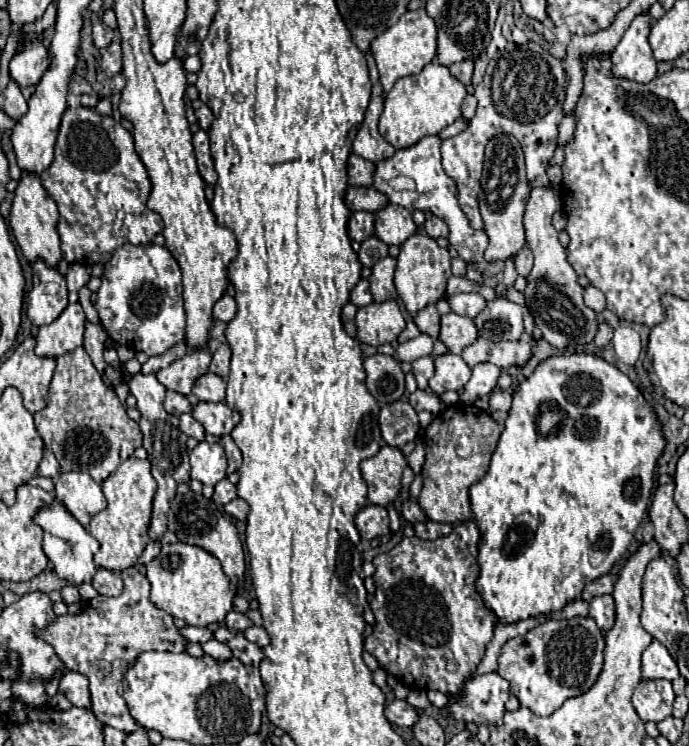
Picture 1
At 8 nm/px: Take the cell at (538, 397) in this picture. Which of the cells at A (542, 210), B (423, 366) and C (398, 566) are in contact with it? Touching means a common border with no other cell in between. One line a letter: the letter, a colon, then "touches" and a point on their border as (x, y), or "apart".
A: touches (572, 352)
B: apart
C: touches (478, 574)

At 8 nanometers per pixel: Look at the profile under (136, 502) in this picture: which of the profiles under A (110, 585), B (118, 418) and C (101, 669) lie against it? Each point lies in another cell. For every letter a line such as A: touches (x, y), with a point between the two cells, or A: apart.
A: touches (109, 569)
B: touches (117, 467)
C: touches (128, 567)

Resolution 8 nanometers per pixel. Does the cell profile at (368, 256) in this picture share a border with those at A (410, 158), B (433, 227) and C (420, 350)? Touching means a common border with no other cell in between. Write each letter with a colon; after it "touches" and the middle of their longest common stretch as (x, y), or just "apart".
A: apart
B: apart
C: apart

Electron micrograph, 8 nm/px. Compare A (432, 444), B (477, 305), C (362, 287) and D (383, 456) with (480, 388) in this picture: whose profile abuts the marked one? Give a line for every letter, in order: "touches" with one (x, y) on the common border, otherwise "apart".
A: touches (466, 402)
B: apart
C: apart
D: apart

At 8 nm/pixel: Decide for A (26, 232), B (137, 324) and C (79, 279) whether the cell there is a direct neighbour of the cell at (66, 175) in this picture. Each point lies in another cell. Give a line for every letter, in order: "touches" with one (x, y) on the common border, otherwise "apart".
A: touches (58, 213)
B: touches (127, 243)
C: touches (79, 263)

